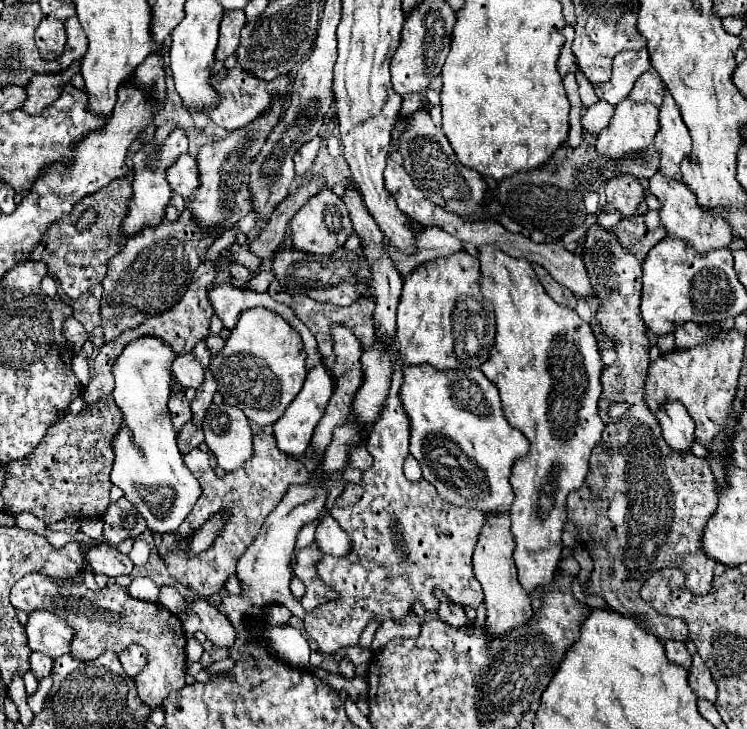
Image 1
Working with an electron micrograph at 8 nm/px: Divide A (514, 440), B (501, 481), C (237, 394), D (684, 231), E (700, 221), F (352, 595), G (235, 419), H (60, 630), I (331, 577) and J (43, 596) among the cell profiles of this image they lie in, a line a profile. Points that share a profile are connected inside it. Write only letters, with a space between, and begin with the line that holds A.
A B
C
D E
F I
G
H
J

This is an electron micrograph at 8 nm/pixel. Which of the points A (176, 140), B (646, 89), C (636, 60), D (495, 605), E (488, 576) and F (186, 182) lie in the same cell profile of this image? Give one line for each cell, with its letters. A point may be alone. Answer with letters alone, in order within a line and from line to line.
A
B
C
D E
F

